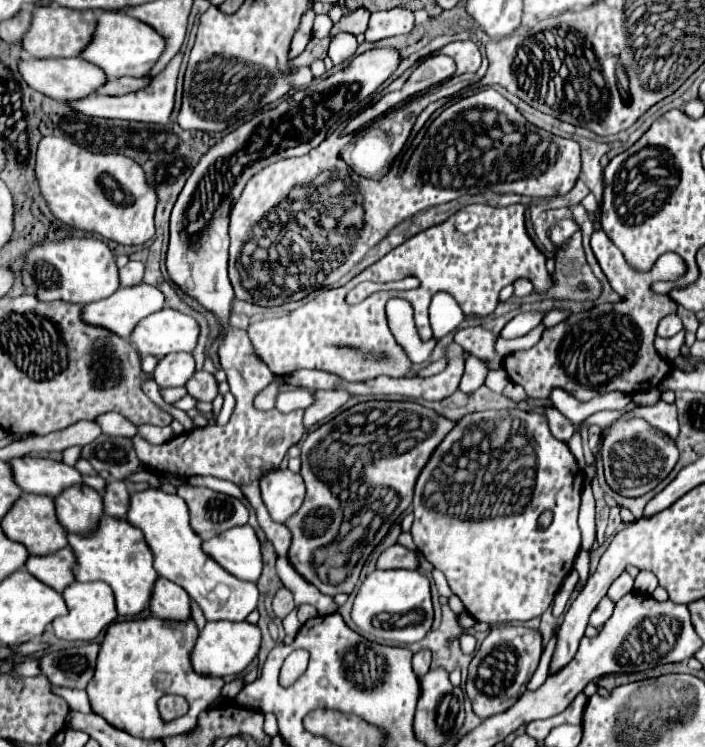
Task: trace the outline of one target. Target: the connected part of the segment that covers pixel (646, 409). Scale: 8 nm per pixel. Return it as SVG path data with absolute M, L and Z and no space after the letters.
M661 400L655 406L639 406L639 408L633 408L621 416L621 420L631 420L631 418L647 420L651 426L659 428L661 432L665 432L673 440L679 436L679 422L677 422L675 404L667 404Z

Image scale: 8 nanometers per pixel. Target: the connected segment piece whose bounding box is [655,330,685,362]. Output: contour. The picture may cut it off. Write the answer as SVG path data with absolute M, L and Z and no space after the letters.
M685 330L675 334L673 338L657 338L655 340L657 352L661 352L661 356L665 356L669 362L675 360L675 356L681 352L683 344L685 344Z

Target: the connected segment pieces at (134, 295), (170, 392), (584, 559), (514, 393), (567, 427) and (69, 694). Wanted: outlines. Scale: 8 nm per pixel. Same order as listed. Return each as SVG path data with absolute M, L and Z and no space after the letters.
M143 282L131 288L119 288L113 296L87 304L83 308L83 316L89 324L103 324L103 328L117 332L121 338L129 338L139 320L163 306L163 292L157 286Z
M167 388L167 390L161 390L163 400L165 400L165 402L169 402L169 404L179 402L185 394L187 394L187 390L185 390L185 388Z
M581 550L577 560L575 560L575 570L579 572L579 582L585 584L587 582L587 576L589 576L589 552Z
M509 382L509 384L505 386L503 396L507 396L507 398L509 398L509 400L513 400L513 402L523 402L523 400L527 400L525 388L521 388L521 386L513 384L513 382Z
M547 406L547 408L543 408L543 410L545 410L543 414L547 416L547 422L549 422L551 434L553 434L555 438L567 442L567 440L571 438L571 434L573 434L573 424L571 424L571 420L567 420L555 406Z
M53 688L53 692L57 692L59 696L63 696L67 700L67 704L73 708L73 710L79 710L79 712L85 712L85 714L93 714L91 706L89 706L89 698L87 698L87 692L85 690L69 690L69 688Z

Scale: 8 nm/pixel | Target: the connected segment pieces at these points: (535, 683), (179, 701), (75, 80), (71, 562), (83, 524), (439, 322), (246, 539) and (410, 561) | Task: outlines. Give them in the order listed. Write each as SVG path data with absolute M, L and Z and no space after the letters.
M554 634L551 637L551 640L548 642L547 646L545 647L543 654L541 656L539 665L538 665L538 668L535 671L535 673L533 674L529 683L527 684L528 690L536 690L547 679L549 664L551 661L554 649L556 647L556 641L557 641L556 639L557 639L557 637Z
M163 696L159 700L159 712L161 712L163 720L179 718L181 714L187 712L187 702L181 696Z
M23 58L19 64L19 72L31 88L35 88L37 92L43 92L49 98L63 100L63 102L87 98L87 96L95 94L107 82L107 76L101 68L97 68L95 64L81 60L81 58L57 58L57 60Z
M67 546L53 556L29 556L25 568L47 586L63 592L69 584L75 582L75 564L75 552L71 546Z
M81 484L81 488L69 488L55 500L59 522L71 534L89 536L97 530L103 516L103 496L93 488Z
M437 292L429 306L429 318L435 338L443 338L445 334L459 328L459 324L465 320L465 314L457 300L447 292Z
M249 524L221 532L221 536L203 542L203 548L233 576L257 584L263 572L263 556L261 542Z
M393 544L379 556L377 568L383 568L383 570L389 570L389 568L417 570L419 568L419 552L409 550L401 544Z

